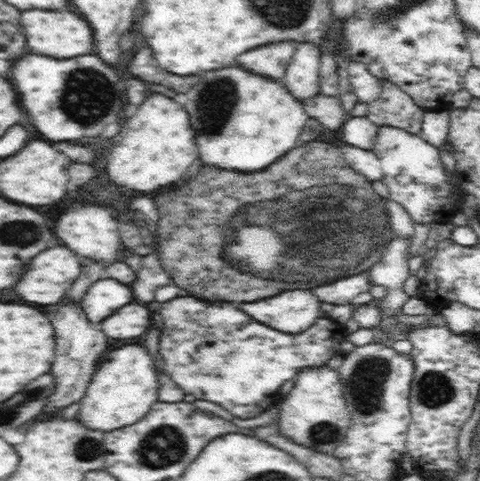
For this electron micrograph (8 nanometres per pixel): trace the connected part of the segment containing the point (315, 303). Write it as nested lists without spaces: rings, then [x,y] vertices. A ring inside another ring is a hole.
[[[294,288],[250,304],[240,304],[252,318],[270,324],[278,330],[298,332],[306,330],[320,316],[320,298],[310,290]]]

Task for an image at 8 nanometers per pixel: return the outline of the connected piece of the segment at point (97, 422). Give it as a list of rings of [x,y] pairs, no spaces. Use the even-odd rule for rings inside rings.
[[[126,344],[122,348],[110,350],[100,362],[80,400],[80,410],[76,412],[80,422],[91,430],[105,433],[136,424],[158,400],[160,363],[156,360],[144,344]]]

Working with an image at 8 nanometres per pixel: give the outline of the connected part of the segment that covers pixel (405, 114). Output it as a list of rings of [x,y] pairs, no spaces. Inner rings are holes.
[[[382,81],[379,98],[370,101],[367,117],[376,125],[390,125],[420,135],[422,118],[426,112],[404,90],[390,81]]]

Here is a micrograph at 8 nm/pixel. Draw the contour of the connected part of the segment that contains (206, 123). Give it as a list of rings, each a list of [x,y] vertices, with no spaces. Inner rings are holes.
[[[240,64],[208,70],[200,74],[200,82],[184,94],[174,94],[174,100],[180,102],[190,115],[191,128],[194,128],[198,143],[199,156],[204,165],[222,166],[226,169],[260,170],[280,158],[290,148],[298,146],[298,136],[308,122],[309,114],[304,110],[303,102],[285,86],[282,80],[259,76]]]

